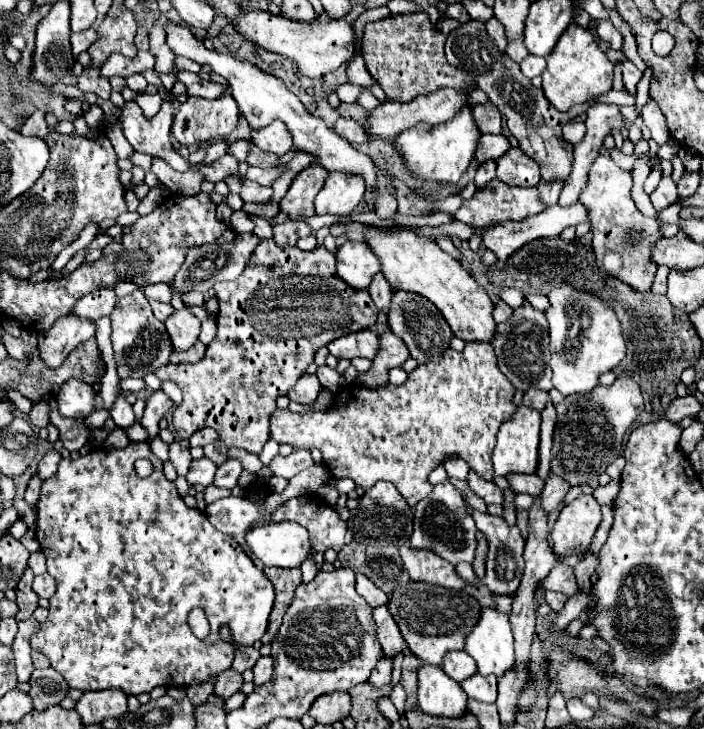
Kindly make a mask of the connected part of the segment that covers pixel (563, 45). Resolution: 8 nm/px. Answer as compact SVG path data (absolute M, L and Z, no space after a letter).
M576 23L568 25L568 29L558 39L552 53L546 55L546 61L548 61L548 67L542 73L542 79L544 79L542 89L546 99L558 111L568 111L572 105L588 103L594 97L608 93L612 89L612 71L614 71L612 61L600 49L594 35Z

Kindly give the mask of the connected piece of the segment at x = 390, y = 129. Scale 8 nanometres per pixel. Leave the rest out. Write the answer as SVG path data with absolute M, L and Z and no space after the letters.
M438 89L436 93L428 93L428 95L420 95L416 99L412 99L410 103L394 103L394 101L388 101L388 103L382 103L378 109L374 109L374 113L368 113L368 131L380 139L396 139L396 135L400 135L404 129L408 127L414 127L416 123L428 123L428 125L438 125L438 123L444 123L448 119L452 119L460 107L466 105L466 95L462 91L456 91L456 89Z

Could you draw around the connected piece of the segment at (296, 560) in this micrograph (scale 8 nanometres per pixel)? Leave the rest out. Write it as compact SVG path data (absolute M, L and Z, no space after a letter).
M294 521L264 523L246 533L250 551L266 567L300 567L300 563L312 551L308 531Z

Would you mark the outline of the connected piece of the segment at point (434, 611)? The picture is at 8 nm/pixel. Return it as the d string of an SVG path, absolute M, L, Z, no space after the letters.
M408 581L408 587L394 591L386 607L392 619L398 623L410 651L430 665L440 665L448 651L464 649L466 633L472 631L476 619L480 617L480 603L466 591L454 591L422 581Z

